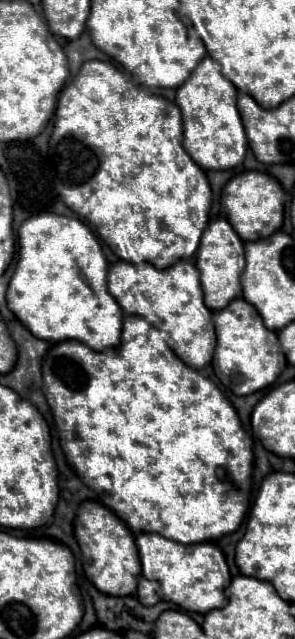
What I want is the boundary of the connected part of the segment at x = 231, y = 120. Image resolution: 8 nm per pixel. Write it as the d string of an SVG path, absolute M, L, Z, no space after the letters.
M204 57L186 83L176 89L176 105L182 111L184 149L202 169L232 169L242 165L248 143L236 107L236 87L222 75L212 57Z

